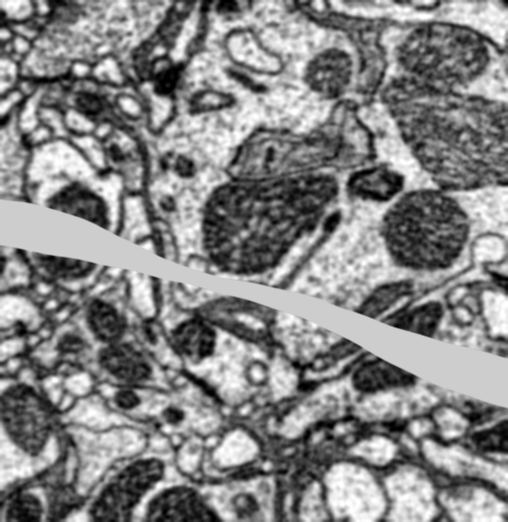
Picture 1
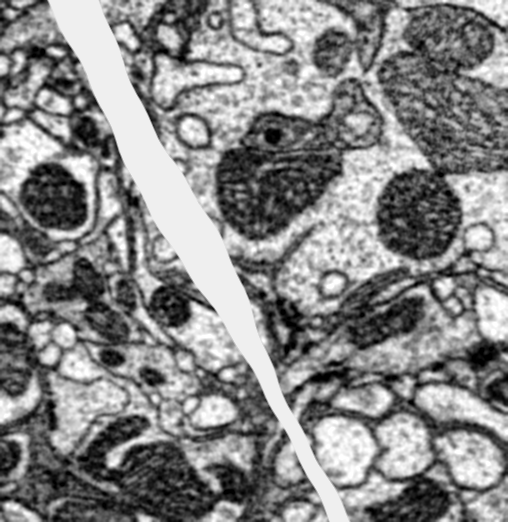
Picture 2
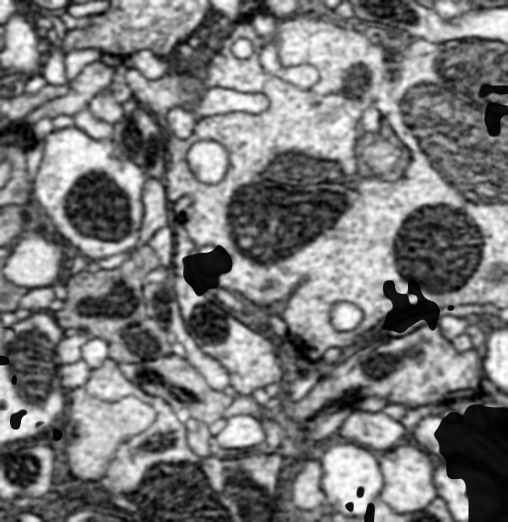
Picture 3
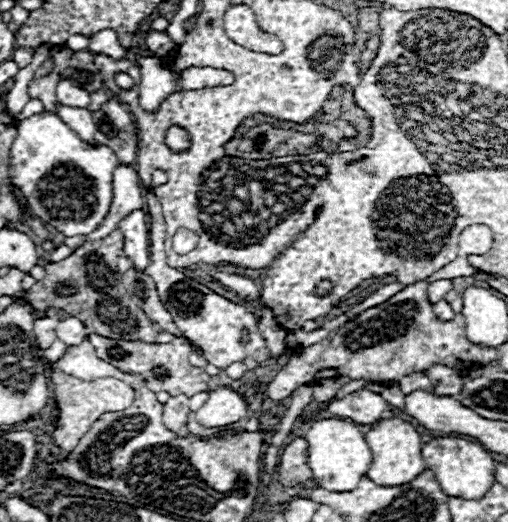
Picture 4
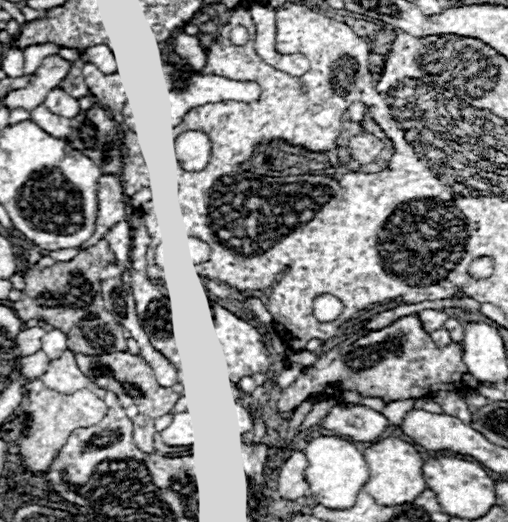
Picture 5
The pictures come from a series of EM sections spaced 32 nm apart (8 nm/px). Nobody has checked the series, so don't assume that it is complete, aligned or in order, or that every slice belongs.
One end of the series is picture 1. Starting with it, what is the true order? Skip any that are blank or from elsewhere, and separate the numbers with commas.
1, 4, 2, 5, 3

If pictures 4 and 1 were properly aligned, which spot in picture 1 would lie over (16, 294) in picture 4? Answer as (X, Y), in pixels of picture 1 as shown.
(23, 353)

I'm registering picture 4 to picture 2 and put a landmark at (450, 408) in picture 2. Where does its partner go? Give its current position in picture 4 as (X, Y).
(436, 414)

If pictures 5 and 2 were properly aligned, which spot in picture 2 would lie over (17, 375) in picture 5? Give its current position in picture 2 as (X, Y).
(33, 367)

